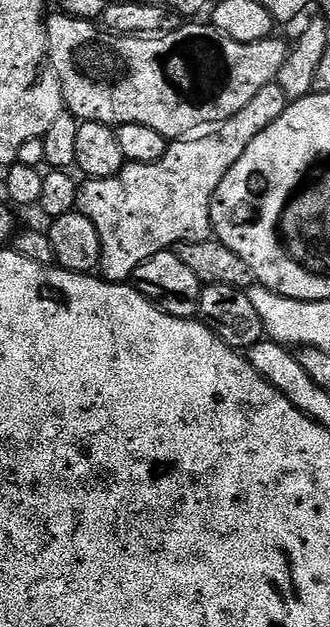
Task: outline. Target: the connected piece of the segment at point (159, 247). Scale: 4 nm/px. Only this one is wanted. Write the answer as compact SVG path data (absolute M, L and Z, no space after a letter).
M276 81L265 85L249 100L249 105L241 109L241 113L233 113L225 122L218 124L210 133L198 137L184 137L168 142L165 157L152 163L127 163L113 177L108 179L87 179L79 188L77 209L97 229L97 237L101 237L101 261L98 270L102 278L109 283L127 283L135 274L135 270L149 257L162 251L170 251L185 243L196 243L212 238L211 202L217 193L217 185L241 161L241 153L249 149L249 141L260 135L285 109L289 101L285 97L285 89Z

